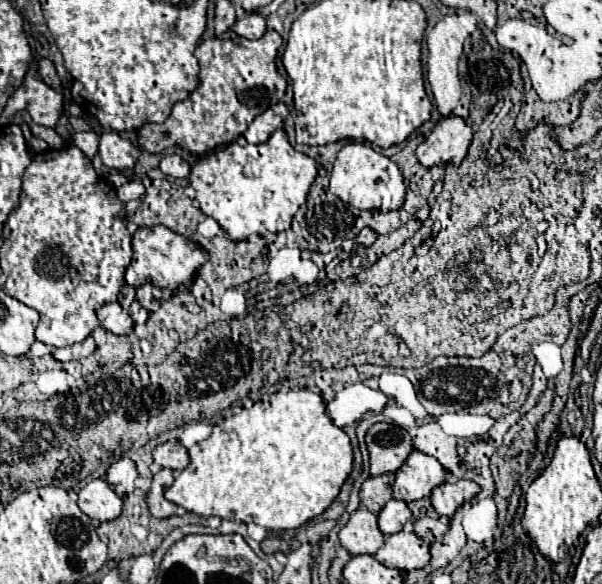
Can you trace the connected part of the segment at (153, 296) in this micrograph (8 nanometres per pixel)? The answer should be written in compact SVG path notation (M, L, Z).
M143 284L137 288L137 302L149 312L153 312L161 306L161 296L163 296L163 292L153 284Z

